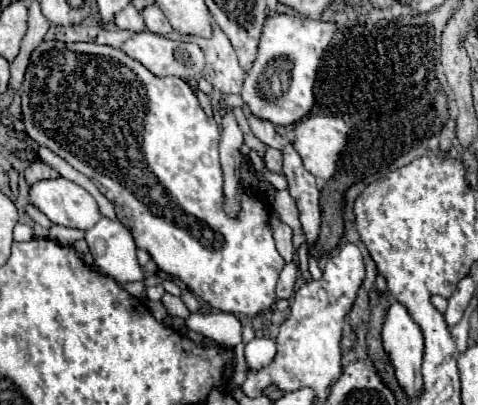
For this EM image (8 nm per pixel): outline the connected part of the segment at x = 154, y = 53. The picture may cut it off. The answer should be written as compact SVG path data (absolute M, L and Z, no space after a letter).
M148 30L132 34L120 46L120 50L124 54L128 54L130 58L142 62L142 66L146 66L154 76L178 76L182 80L190 80L190 78L196 78L196 74L200 74L200 70L204 68L204 54L196 44L192 44L192 42L174 42L174 40L168 40L160 34L152 34Z

